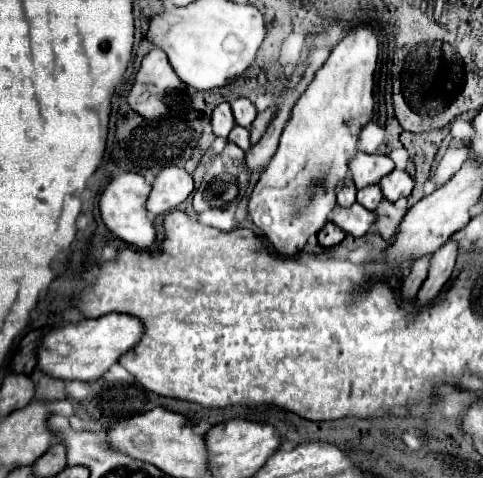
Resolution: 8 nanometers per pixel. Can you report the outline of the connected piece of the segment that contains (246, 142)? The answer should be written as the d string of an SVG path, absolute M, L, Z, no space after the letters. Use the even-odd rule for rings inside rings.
M236 126L236 128L230 132L228 140L230 140L230 142L234 142L236 146L240 146L244 152L250 148L250 132L248 132L248 128Z

